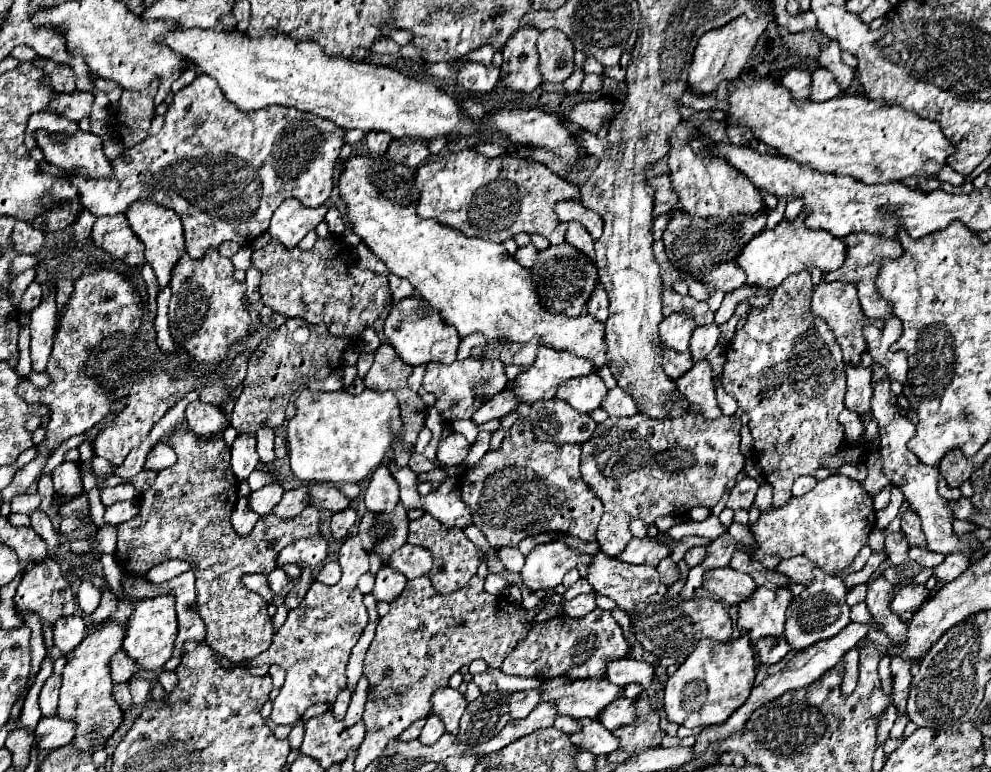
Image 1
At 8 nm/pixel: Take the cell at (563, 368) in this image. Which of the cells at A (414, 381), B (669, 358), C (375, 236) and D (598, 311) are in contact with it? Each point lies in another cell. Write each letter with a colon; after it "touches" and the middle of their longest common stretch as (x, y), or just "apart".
A: apart
B: apart
C: touches (571, 353)
D: apart

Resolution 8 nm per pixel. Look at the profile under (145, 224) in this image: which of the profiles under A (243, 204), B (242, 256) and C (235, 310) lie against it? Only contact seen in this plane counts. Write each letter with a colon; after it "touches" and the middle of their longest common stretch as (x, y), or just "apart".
A: touches (169, 209)
B: apart
C: touches (174, 267)

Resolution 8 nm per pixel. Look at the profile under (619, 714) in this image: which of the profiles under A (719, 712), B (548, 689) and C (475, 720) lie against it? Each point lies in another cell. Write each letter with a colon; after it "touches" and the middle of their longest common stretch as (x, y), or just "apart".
A: apart
B: touches (607, 705)
C: apart

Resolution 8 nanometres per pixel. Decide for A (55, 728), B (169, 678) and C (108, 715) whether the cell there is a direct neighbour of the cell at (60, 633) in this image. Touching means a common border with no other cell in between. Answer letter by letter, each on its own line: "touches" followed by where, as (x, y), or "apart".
A: apart
B: apart
C: touches (79, 644)

